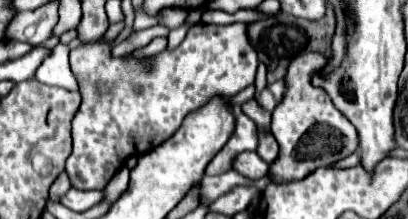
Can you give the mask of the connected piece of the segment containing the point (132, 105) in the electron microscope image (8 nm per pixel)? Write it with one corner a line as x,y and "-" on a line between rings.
200,22
188,30
184,42
178,48
156,54
152,72
146,72
140,60
134,60
132,56
128,56
128,62
124,62
124,58
112,58
110,44
86,44
72,50
70,66
80,82
82,106
72,120
74,150
66,160
66,170
72,178
74,188
104,188
120,170
120,166
124,166
124,160
128,156
144,154
160,142
168,140
192,110
202,108
214,96
230,98
240,90
252,86
256,78
258,58
256,50
252,50
248,42
248,36
244,34
244,24
210,26

